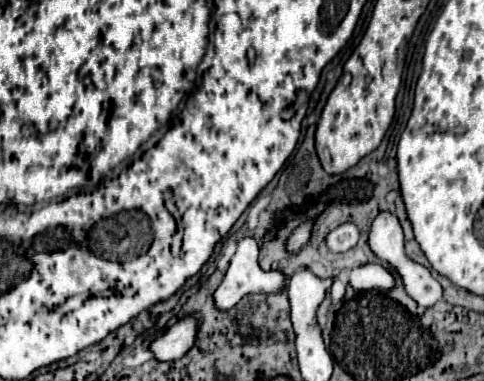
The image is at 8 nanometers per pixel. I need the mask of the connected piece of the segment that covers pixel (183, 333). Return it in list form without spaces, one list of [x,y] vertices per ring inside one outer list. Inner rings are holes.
[[[186,317],[180,323],[172,325],[162,337],[158,337],[152,343],[152,351],[154,357],[158,361],[174,361],[180,359],[184,355],[184,351],[188,347],[194,345],[194,337],[196,337],[196,319],[194,317]]]

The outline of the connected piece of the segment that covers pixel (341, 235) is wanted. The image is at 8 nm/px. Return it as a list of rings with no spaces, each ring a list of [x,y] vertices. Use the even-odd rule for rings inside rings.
[[[344,223],[326,235],[326,245],[334,253],[344,253],[358,243],[358,237],[358,227],[354,223]]]

